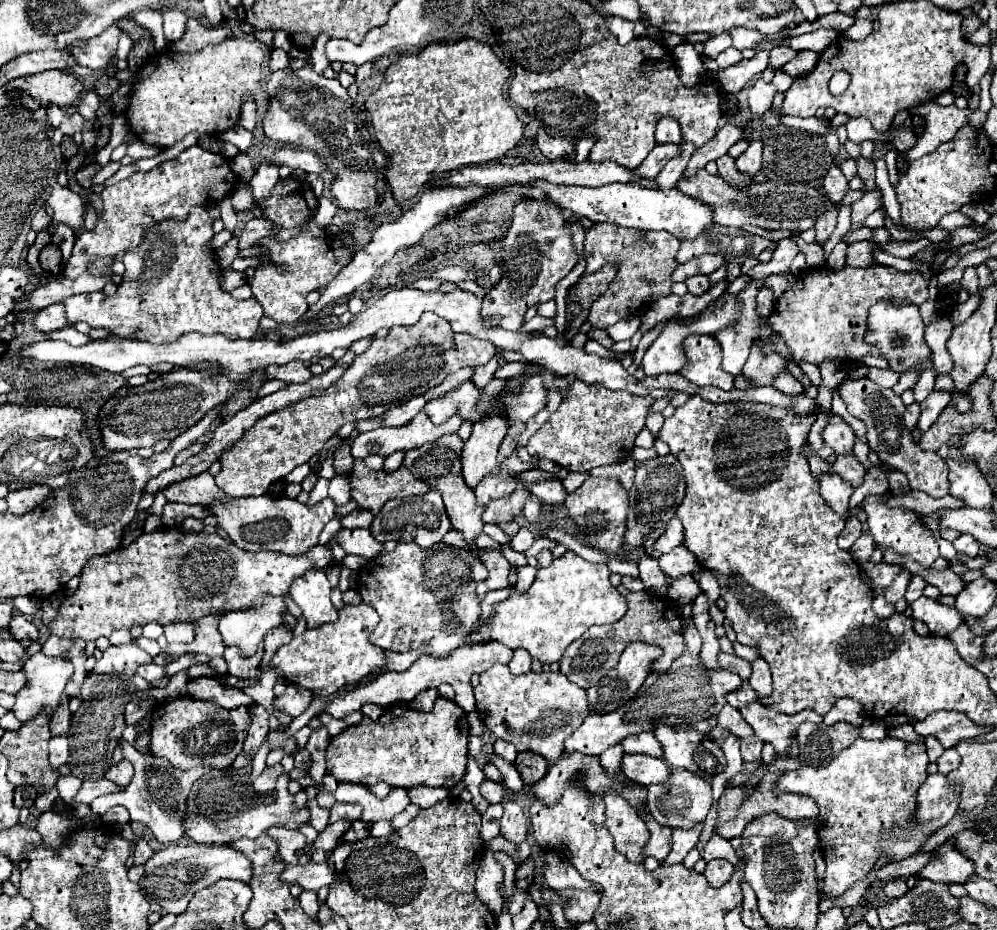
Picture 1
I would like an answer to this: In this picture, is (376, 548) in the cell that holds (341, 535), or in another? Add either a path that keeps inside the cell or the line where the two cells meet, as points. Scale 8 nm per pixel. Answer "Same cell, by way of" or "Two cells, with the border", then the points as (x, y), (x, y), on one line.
Same cell, by way of (353, 542)

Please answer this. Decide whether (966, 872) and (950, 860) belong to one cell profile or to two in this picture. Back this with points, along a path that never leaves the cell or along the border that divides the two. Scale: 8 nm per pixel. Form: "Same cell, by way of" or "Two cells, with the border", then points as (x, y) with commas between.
Same cell, by way of (958, 865)

